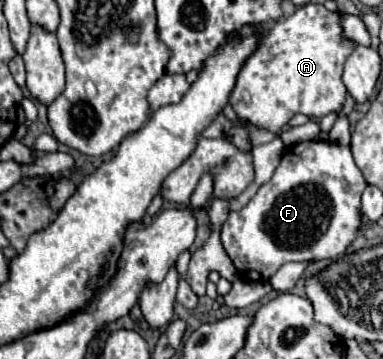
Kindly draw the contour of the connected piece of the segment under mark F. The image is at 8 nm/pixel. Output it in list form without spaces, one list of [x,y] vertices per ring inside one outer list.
[[[314,139],[288,147],[272,179],[244,209],[232,211],[222,227],[222,245],[240,277],[268,281],[288,261],[334,261],[344,255],[360,229],[360,195],[366,185],[346,145]]]

